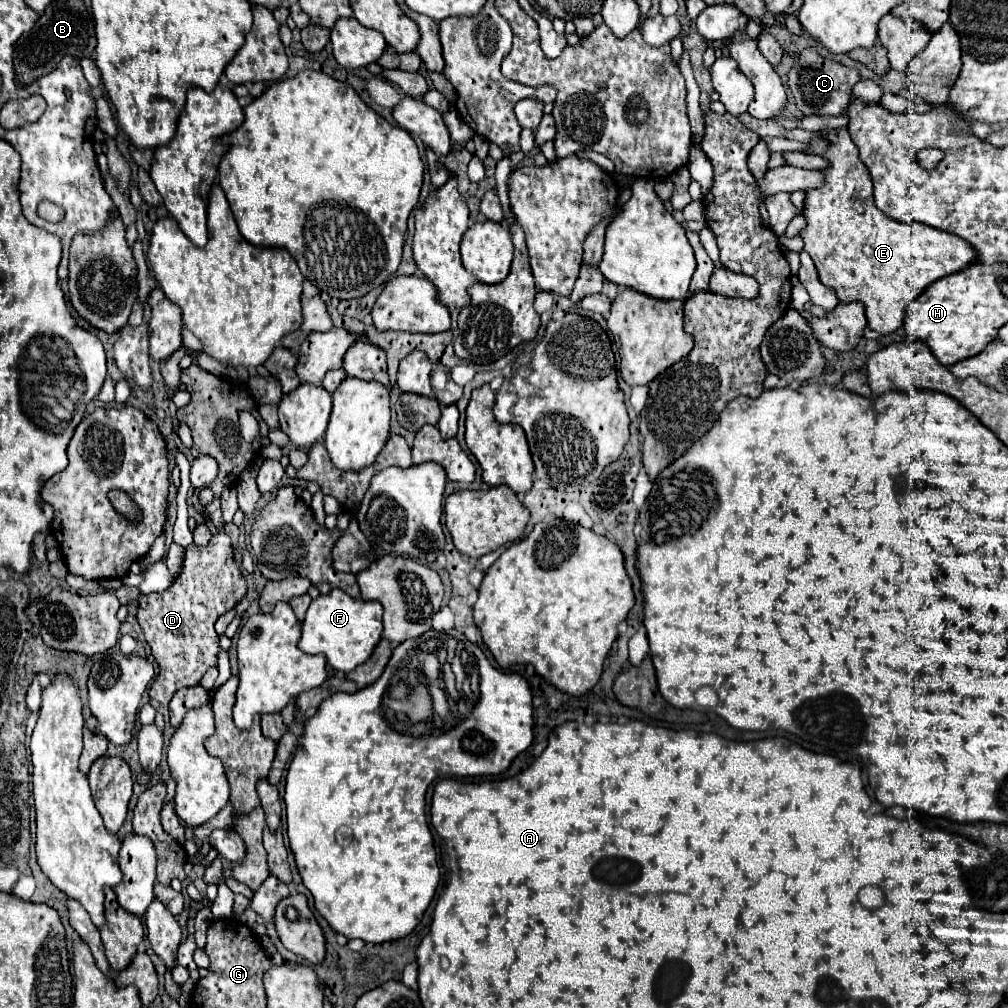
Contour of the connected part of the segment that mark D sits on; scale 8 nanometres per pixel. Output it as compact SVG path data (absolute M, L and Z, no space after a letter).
M215 533L207 547L185 547L181 573L163 593L139 597L137 621L159 665L159 673L149 689L151 701L169 705L177 689L197 685L209 667L217 667L217 655L221 649L219 635L215 633L213 625L223 613L233 609L245 597L245 593L247 583L235 565L229 535Z

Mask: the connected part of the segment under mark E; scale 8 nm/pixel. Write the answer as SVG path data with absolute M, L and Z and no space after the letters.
M825 129L823 137L815 137L809 143L811 153L825 157L831 165L823 171L825 185L821 189L807 191L803 215L807 219L807 227L801 231L805 241L805 251L811 255L823 285L835 291L841 303L859 301L865 305L865 315L869 321L869 329L877 335L889 335L897 331L903 323L907 305L919 297L931 283L951 273L959 273L967 269L977 259L975 249L963 241L961 237L927 227L923 223L899 223L883 215L873 201L873 183L867 167L859 161L859 151L849 137L847 129Z

